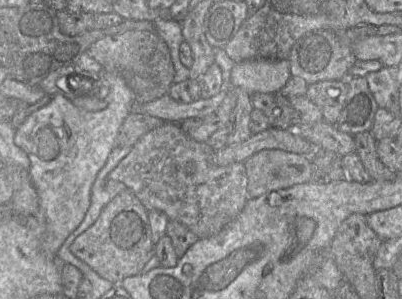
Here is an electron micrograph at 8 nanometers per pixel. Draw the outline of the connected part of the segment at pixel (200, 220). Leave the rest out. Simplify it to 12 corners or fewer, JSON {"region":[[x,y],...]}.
{"region":[[164,122],[112,170],[199,239],[249,200],[244,163]]}

